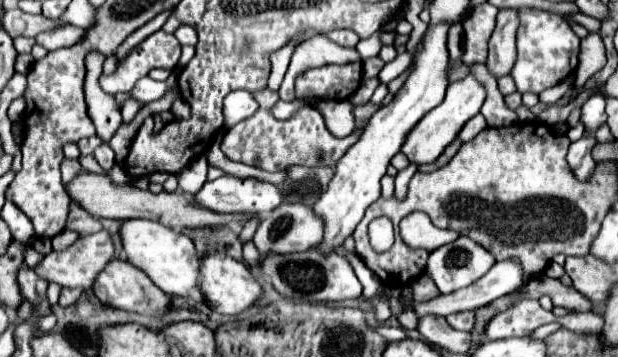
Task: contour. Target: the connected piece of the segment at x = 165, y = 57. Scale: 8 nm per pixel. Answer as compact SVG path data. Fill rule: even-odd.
M159 30L155 34L151 34L149 38L145 38L127 58L125 62L121 62L115 70L115 74L111 76L101 76L101 88L109 94L125 94L125 92L131 92L133 86L137 84L139 78L147 76L149 70L153 68L167 68L167 70L173 70L179 62L179 66L183 68L195 54L195 46L183 46L183 54L181 54L181 44L179 40L173 36L173 34L167 34L165 30ZM181 56L181 58L179 58Z

